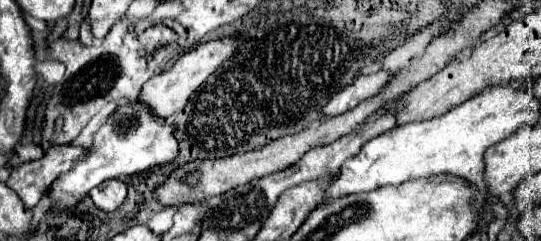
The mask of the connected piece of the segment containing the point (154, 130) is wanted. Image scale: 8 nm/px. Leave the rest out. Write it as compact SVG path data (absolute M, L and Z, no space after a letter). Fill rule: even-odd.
M133 102L129 106L119 108L107 124L95 134L93 144L91 144L91 154L83 158L83 162L75 162L75 170L71 174L63 174L55 186L51 186L51 198L53 206L57 208L69 208L81 198L89 194L91 188L99 186L105 180L117 178L117 176L129 176L143 172L153 166L161 166L165 162L171 162L179 152L177 140L173 136L173 126L169 122L159 122L153 114L149 114L139 102Z

